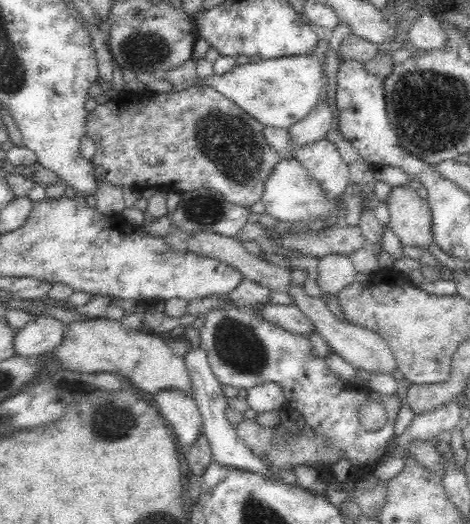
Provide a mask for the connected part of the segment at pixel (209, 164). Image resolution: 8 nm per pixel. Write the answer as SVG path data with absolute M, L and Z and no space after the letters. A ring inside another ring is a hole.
M193 85L191 88L185 86L171 92L150 92L147 90L142 92L121 92L115 98L109 100L99 98L94 111L87 113L87 115L86 132L88 137L94 141L94 145L96 145L96 154L94 154L94 158L92 158L95 173L99 176L100 182L110 182L112 186L130 186L130 188L132 188L132 186L147 186L157 189L163 188L166 191L179 192L188 192L189 190L199 188L216 189L216 191L225 196L226 200L250 208L252 204L261 200L265 180L272 172L274 165L281 160L280 156L267 144L263 133L265 126L260 121L254 119L254 117L242 111L232 99L226 98L226 96L210 86L204 86L203 89L198 89L196 85Z

